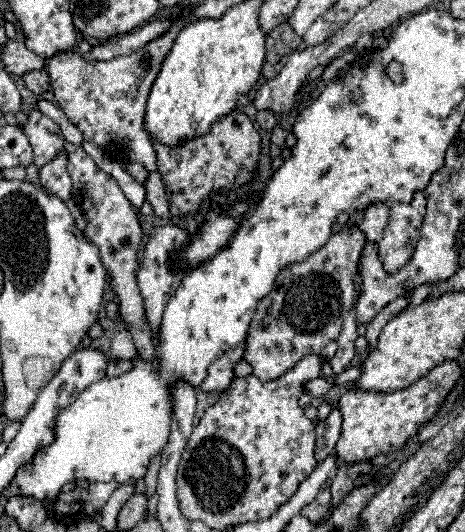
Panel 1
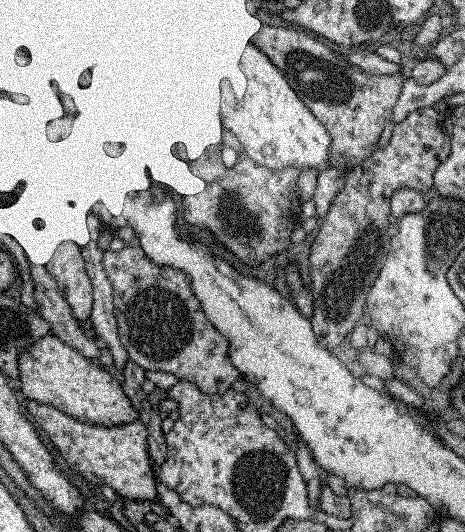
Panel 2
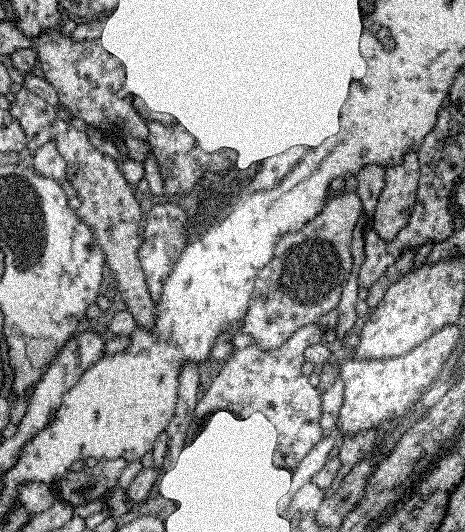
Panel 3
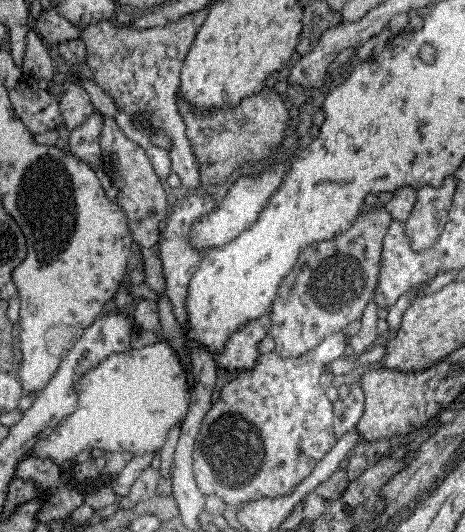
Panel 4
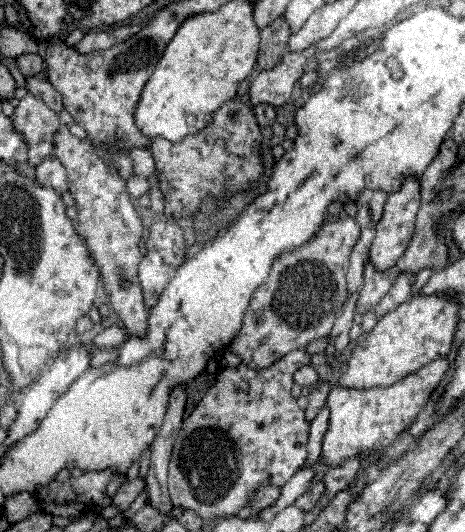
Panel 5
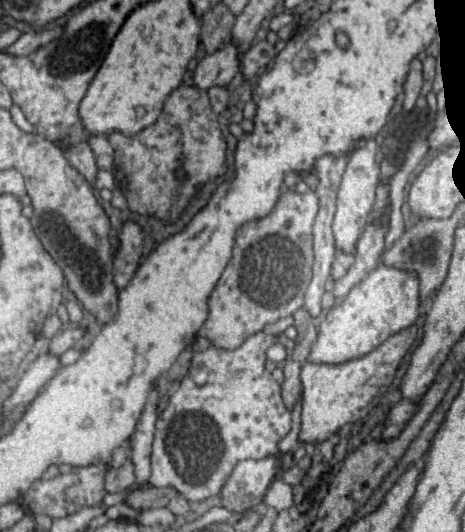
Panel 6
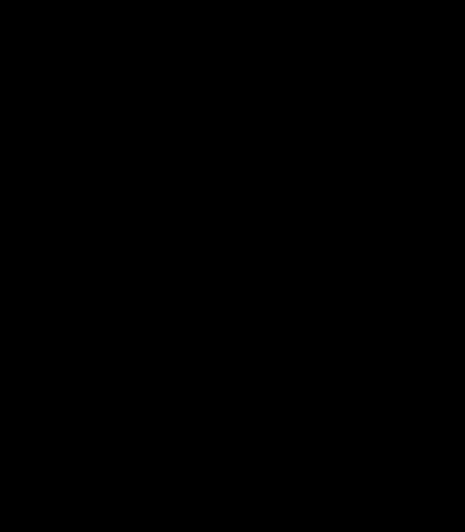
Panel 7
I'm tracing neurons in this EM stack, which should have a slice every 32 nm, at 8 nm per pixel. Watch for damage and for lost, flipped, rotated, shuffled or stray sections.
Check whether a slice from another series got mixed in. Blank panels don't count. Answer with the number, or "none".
none

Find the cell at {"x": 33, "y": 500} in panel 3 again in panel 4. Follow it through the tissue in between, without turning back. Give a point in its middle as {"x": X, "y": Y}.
{"x": 45, "y": 472}

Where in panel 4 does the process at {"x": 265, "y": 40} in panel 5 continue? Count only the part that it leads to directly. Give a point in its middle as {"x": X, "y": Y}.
{"x": 318, "y": 18}

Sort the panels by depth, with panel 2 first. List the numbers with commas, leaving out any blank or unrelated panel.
2, 6, 5, 3, 1, 4

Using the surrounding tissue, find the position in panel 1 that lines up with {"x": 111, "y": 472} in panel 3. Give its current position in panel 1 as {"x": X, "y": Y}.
{"x": 102, "y": 494}

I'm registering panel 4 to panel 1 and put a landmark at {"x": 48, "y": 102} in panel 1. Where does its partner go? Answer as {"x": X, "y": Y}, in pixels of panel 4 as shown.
{"x": 80, "y": 70}

